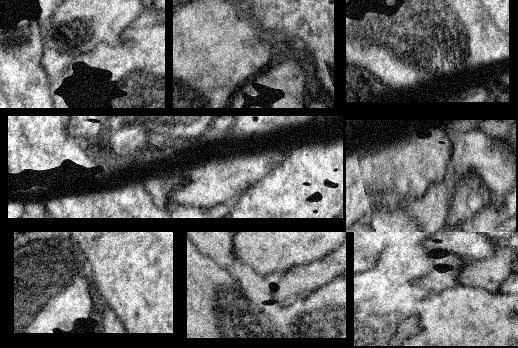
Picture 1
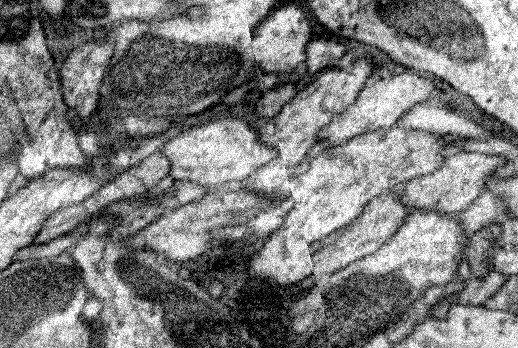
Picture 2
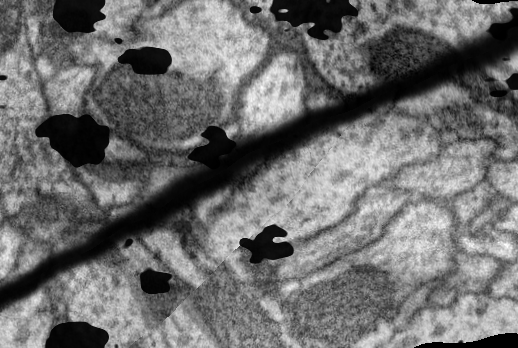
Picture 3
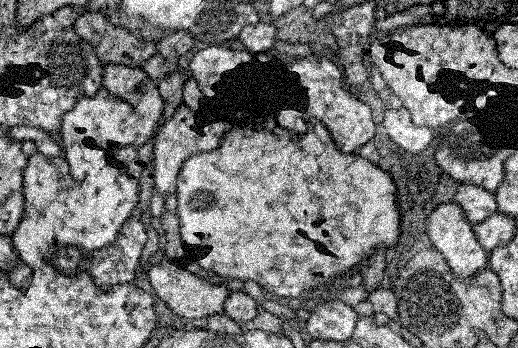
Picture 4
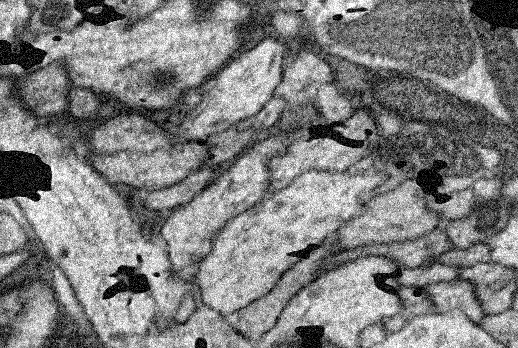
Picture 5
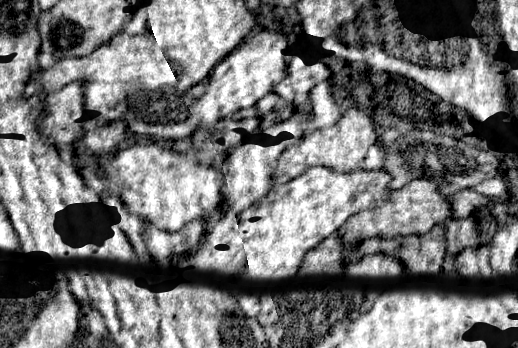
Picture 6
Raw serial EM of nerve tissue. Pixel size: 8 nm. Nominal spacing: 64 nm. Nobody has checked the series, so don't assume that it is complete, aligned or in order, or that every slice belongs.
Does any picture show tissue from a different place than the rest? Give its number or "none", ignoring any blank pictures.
4

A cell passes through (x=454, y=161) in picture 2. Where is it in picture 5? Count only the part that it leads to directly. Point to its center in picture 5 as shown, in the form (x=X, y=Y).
(x=398, y=216)

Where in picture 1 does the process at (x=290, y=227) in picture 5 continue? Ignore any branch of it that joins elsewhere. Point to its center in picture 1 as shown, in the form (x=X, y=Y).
(x=292, y=211)

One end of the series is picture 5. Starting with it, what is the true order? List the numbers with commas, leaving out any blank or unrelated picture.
5, 6, 1, 3, 2

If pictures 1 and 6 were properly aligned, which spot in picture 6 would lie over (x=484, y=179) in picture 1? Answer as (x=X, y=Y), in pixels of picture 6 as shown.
(x=492, y=219)

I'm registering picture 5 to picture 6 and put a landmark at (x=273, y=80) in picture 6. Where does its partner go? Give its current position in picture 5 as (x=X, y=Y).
(x=281, y=80)

